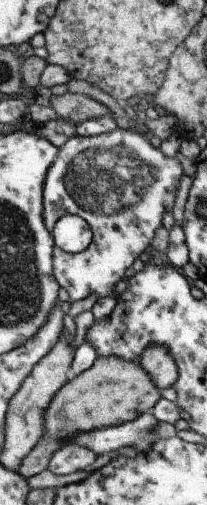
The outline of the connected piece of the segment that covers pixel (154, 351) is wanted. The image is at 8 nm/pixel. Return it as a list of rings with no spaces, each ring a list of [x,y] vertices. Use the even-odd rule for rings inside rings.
[[[147,345],[138,362],[159,390],[172,386],[177,380],[177,367],[166,346]]]

